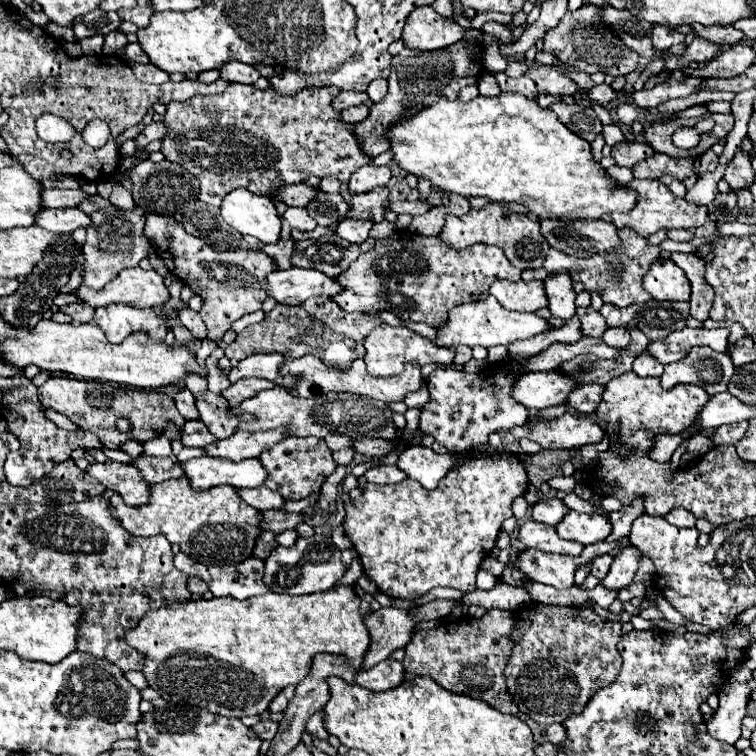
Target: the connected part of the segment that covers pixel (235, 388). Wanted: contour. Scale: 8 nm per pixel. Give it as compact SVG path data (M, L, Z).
M244 378L238 380L236 384L232 384L226 392L222 392L222 396L236 408L238 404L242 404L242 400L248 400L250 396L256 396L258 392L272 388L270 380L262 380L262 378Z

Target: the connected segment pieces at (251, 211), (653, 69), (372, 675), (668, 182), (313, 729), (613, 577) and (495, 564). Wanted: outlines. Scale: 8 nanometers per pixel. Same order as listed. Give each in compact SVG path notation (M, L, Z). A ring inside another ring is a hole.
M236 188L222 200L220 214L234 230L254 236L262 244L276 244L280 240L282 220L274 202L266 196Z
M664 57L653 58L653 60L646 66L645 70L642 72L637 82L634 84L633 89L635 91L641 90L650 75L656 75L662 71L664 62Z
M390 658L390 660L384 660L382 664L376 664L370 670L358 672L358 676L354 678L354 684L374 692L382 692L382 690L386 692L402 684L402 674L404 674L402 664Z
M662 176L660 178L660 182L674 194L674 196L678 196L678 198L684 198L684 194L686 194L686 188L684 188L684 184L680 182L680 180L674 180L674 178L670 178L670 176Z
M318 710L316 714L310 716L310 720L308 720L308 732L320 736L322 740L328 740L328 732L326 732L326 728L322 726L322 710Z
M626 546L624 550L620 550L616 556L614 556L614 562L612 562L612 568L610 572L606 574L606 578L602 580L602 584L606 588L614 588L614 590L620 590L624 586L628 586L634 578L634 574L638 572L638 566L640 566L640 560L642 560L642 552L638 552L638 548L634 546Z
M488 555L482 561L480 569L484 569L486 571L489 571L495 577L499 578L499 577L501 577L501 575L505 569L505 564L493 559L491 555Z

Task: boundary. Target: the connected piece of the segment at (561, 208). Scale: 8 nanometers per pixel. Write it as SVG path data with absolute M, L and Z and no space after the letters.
M498 94L492 98L476 96L462 104L458 100L440 100L412 118L398 120L390 130L392 152L398 166L414 176L428 178L432 186L460 194L460 196L484 196L494 202L514 202L528 208L528 214L536 220L598 220L602 214L630 212L638 194L632 188L622 186L608 176L606 168L594 160L590 142L570 132L554 112L544 110L538 102L528 100L522 94Z

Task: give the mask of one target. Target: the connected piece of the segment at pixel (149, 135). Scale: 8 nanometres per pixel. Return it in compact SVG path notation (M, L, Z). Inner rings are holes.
M152 122L148 124L138 136L136 136L136 144L138 150L142 150L146 144L150 144L152 140L162 140L162 136L166 134L166 126L162 122Z

